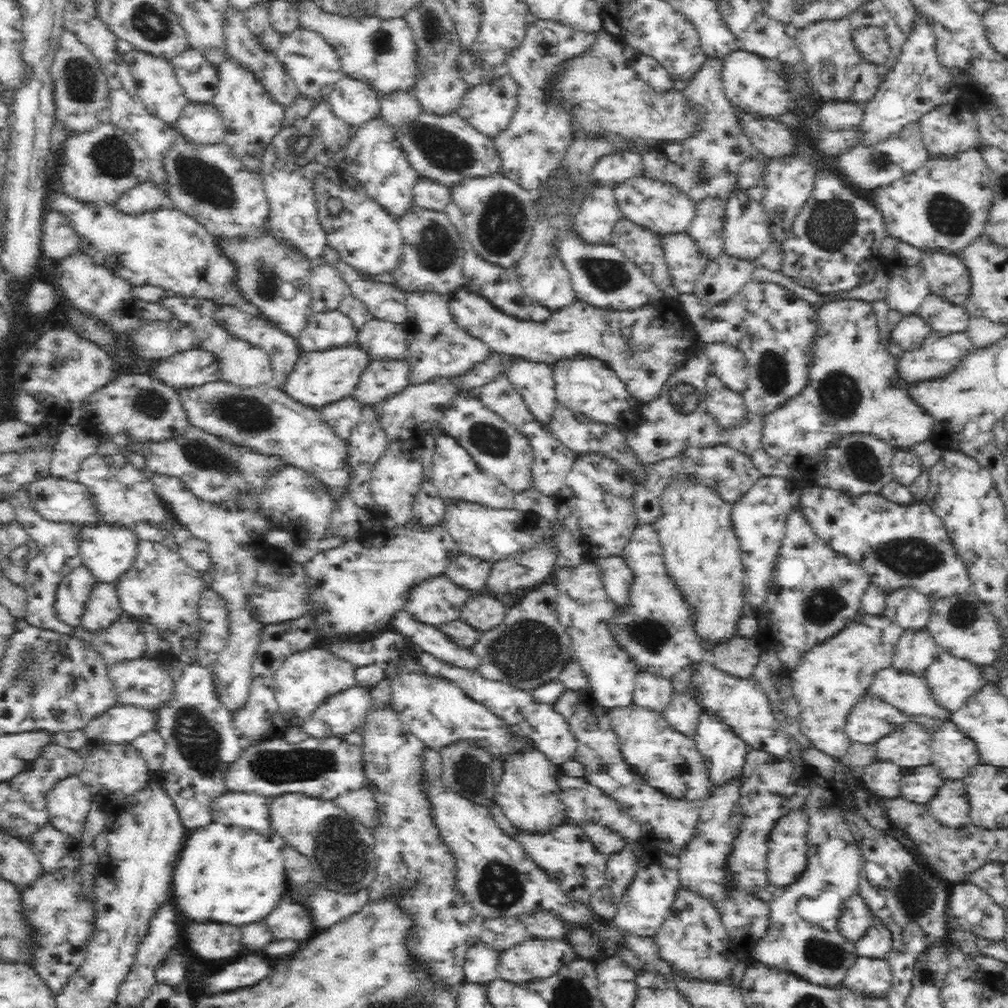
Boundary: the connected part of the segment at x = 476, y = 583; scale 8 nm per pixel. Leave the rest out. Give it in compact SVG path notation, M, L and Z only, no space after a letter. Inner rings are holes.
M461 554L448 563L444 575L457 586L470 592L483 590L491 571L491 563L472 555Z

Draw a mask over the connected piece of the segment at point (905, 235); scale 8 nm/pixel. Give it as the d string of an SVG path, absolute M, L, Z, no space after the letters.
M976 148L954 153L951 157L932 156L914 173L896 180L893 184L874 190L872 201L884 216L888 243L904 241L928 250L944 250L958 254L985 230L988 207L993 192L992 183L999 177L988 167Z

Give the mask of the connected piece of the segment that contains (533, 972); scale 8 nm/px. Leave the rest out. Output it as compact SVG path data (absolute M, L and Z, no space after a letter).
M525 940L499 954L499 978L519 983L556 974L576 958L566 940Z

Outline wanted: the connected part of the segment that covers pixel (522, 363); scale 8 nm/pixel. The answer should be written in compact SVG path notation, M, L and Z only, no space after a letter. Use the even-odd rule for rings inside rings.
M514 356L510 364L503 368L503 372L522 397L535 421L548 427L559 405L552 365Z

